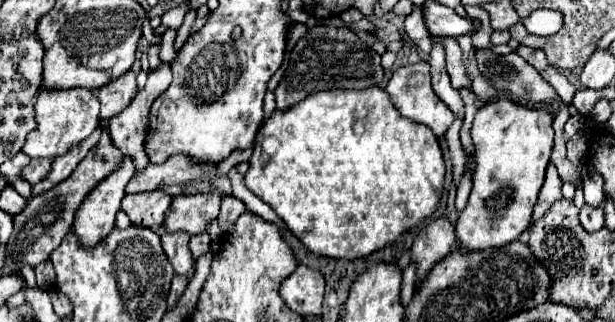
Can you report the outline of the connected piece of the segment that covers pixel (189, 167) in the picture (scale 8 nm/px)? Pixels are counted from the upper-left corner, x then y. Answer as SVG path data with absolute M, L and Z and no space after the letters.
M172 155L168 161L156 165L148 163L144 173L136 173L128 185L126 193L140 193L140 191L154 191L158 185L184 185L192 179L200 179L206 175L214 165L194 165L186 155Z

